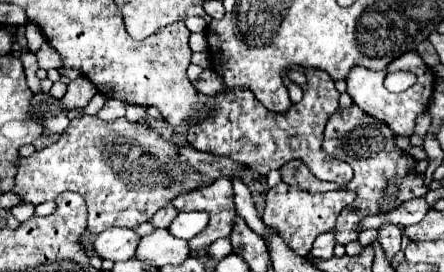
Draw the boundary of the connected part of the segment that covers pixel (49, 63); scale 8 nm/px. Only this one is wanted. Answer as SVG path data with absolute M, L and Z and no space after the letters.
M44 42L44 44L40 46L40 50L36 52L36 56L38 56L38 64L40 64L40 68L44 68L44 70L60 68L60 66L62 66L58 52L56 52L48 42Z

